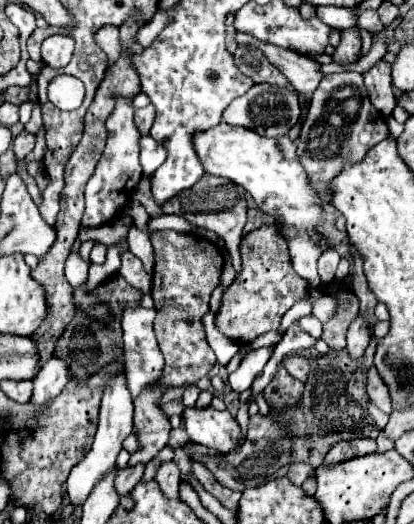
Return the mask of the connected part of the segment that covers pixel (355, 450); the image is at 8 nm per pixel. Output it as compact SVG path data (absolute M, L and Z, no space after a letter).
M356 438L356 440L350 440L350 442L338 442L326 454L324 466L334 466L338 462L346 462L350 458L356 458L356 456L362 456L362 454L370 454L370 452L376 452L376 440Z

